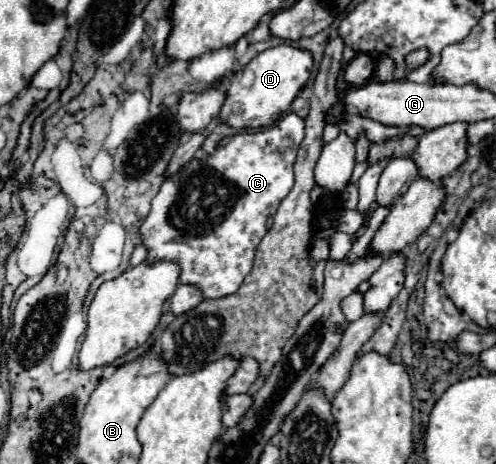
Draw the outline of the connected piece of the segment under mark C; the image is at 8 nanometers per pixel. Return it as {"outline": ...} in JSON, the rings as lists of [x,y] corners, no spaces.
{"outline":[[[297,114],[279,118],[271,128],[259,132],[241,132],[223,138],[215,152],[203,160],[191,160],[161,186],[153,198],[151,212],[141,224],[141,238],[149,250],[147,260],[177,260],[181,264],[181,284],[197,286],[205,298],[223,298],[235,294],[253,268],[259,242],[267,232],[267,218],[273,216],[281,200],[293,188],[293,164],[303,140],[305,120]]]}

